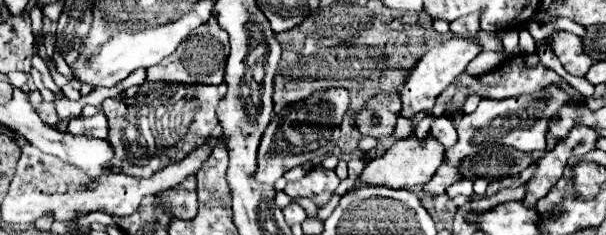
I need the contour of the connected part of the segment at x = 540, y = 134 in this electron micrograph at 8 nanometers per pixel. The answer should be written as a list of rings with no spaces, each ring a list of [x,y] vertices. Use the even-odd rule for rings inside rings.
[[[548,86],[548,90],[544,90],[544,94],[536,94],[536,98],[528,98],[528,94],[522,94],[520,98],[502,98],[502,100],[482,98],[476,112],[464,114],[462,122],[456,126],[458,144],[454,148],[448,148],[446,160],[436,170],[432,180],[424,186],[424,190],[428,190],[434,196],[444,194],[450,184],[460,180],[458,164],[462,158],[470,154],[482,154],[494,148],[516,148],[520,152],[544,150],[546,148],[544,134],[548,130],[548,118],[552,118],[552,114],[556,114],[560,106],[564,106],[564,98],[568,98],[568,92],[560,90],[560,86]]]

